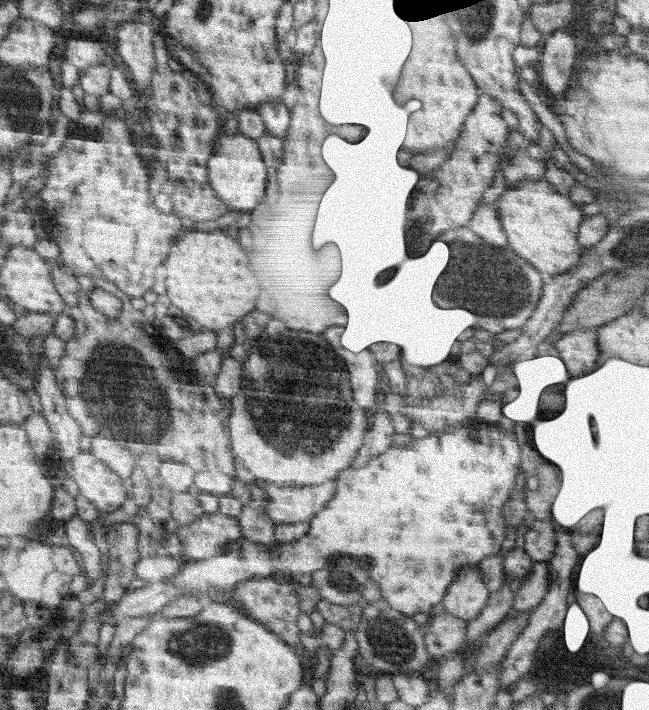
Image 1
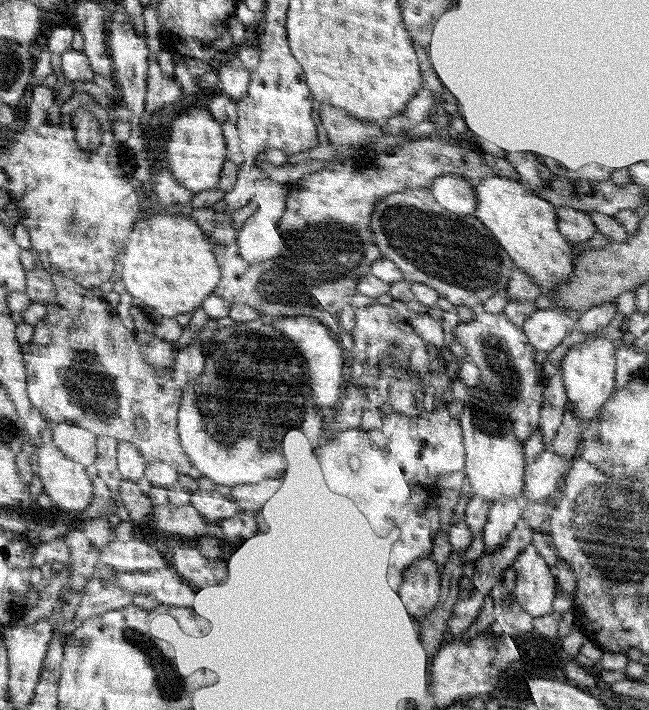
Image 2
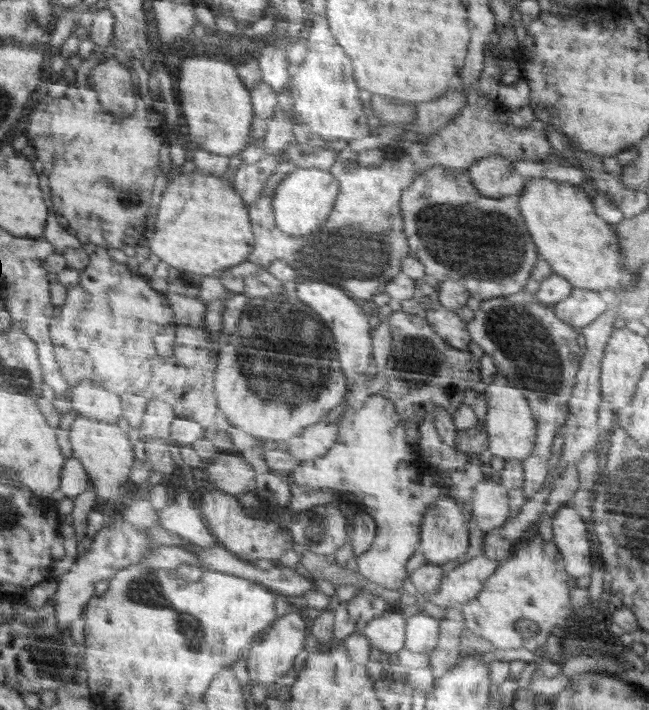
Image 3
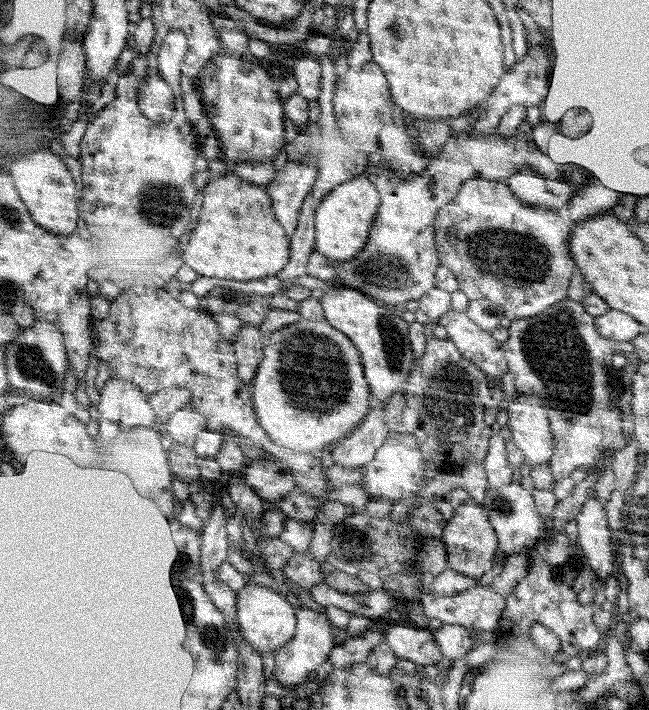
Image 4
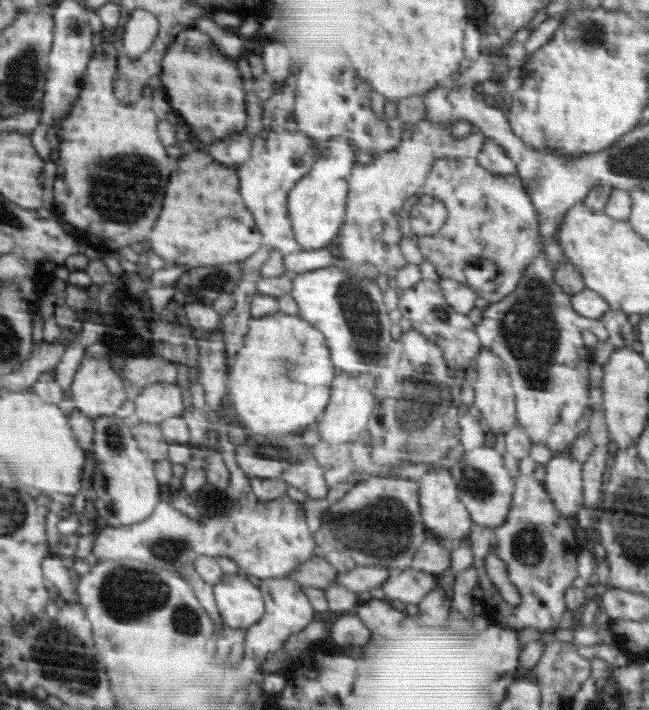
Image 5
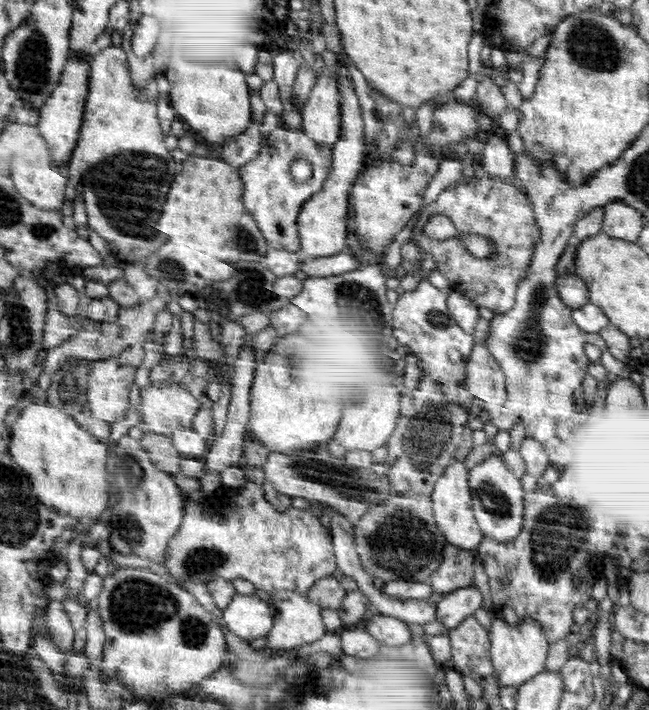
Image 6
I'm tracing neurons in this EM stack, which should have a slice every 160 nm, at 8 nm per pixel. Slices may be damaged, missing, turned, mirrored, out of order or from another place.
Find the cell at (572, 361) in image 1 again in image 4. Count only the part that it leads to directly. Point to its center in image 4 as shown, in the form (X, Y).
(617, 326)

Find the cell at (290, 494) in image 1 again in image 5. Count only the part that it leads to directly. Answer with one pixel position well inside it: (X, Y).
(348, 416)

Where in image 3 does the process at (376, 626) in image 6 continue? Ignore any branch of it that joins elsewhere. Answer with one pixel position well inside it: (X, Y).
(386, 633)

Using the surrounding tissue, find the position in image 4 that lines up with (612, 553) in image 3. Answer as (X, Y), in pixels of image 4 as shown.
(638, 575)

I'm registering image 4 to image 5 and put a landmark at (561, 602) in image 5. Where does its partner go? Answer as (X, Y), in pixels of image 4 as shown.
(586, 623)

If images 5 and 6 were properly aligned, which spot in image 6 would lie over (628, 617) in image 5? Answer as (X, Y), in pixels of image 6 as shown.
(637, 642)

